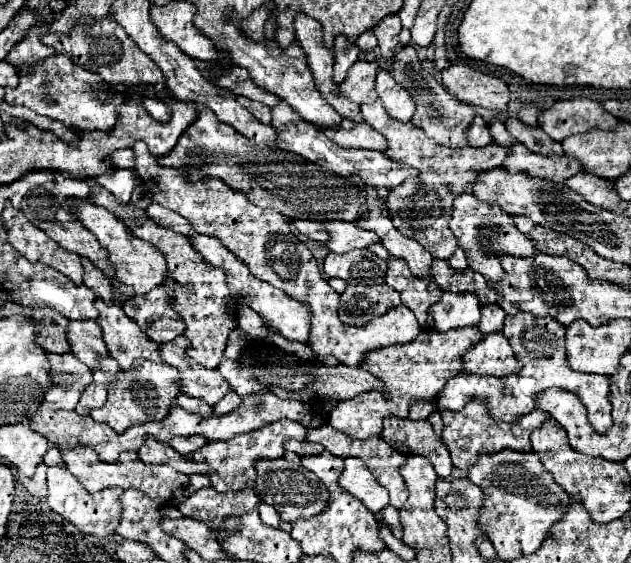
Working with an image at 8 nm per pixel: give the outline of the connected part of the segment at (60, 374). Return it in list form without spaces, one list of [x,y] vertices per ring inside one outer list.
[[[48,354],[48,360],[52,364],[52,386],[46,392],[46,400],[54,408],[74,410],[80,392],[92,384],[92,370],[72,354]]]

